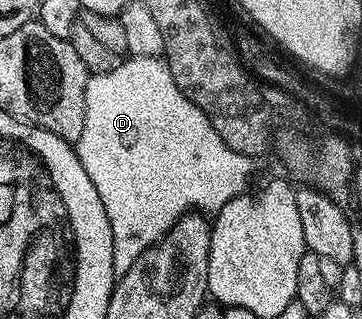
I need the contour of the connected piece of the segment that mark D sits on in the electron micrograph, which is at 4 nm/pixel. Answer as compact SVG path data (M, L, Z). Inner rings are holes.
M134 56L126 58L115 70L110 72L99 72L90 75L85 87L85 117L83 118L83 134L75 141L77 157L83 162L83 170L87 170L87 178L95 185L95 191L99 193L99 202L103 202L103 210L107 210L107 222L111 222L111 238L113 239L113 271L118 277L127 274L131 266L135 266L138 258L149 251L154 244L158 244L171 230L175 222L179 222L182 216L188 216L194 210L201 214L215 214L231 198L242 195L249 184L249 175L253 172L254 161L248 156L231 150L223 138L211 126L211 122L185 95L179 90L175 78L169 73L169 65L164 59L155 56Z

